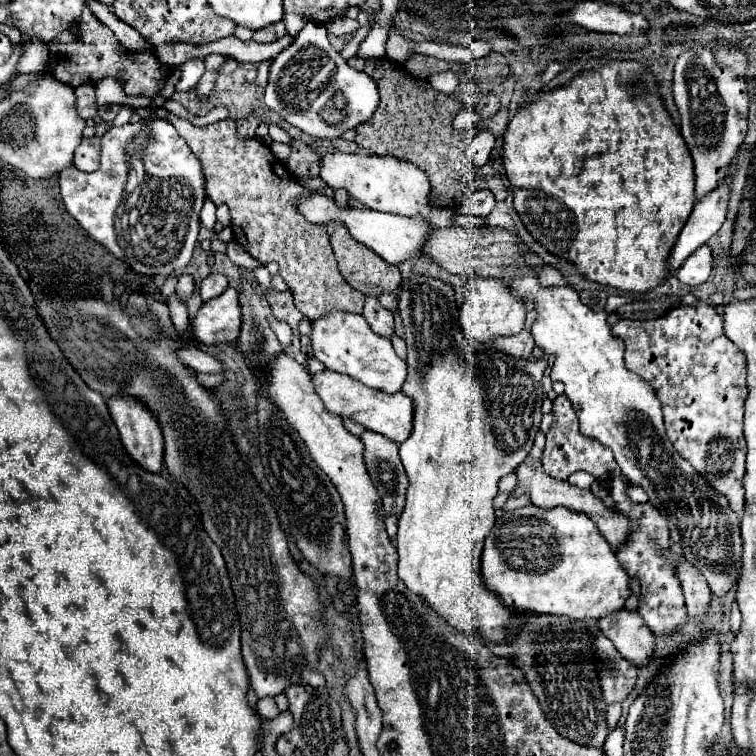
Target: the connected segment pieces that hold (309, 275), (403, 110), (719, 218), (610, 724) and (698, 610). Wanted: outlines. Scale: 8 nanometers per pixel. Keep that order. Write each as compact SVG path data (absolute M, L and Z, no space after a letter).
M168 115L168 121L186 139L192 153L202 161L206 175L206 191L214 205L228 205L232 215L234 239L262 265L274 261L280 267L280 275L294 295L296 307L306 319L316 319L328 309L342 309L350 313L362 313L364 295L352 289L340 271L332 253L330 237L324 225L314 225L298 213L298 199L310 193L322 193L334 197L334 189L322 187L310 191L298 183L298 179L278 161L268 145L254 137L238 141L234 137L234 121L218 121L206 127L194 127L190 121L176 115Z
M388 57L382 59L348 59L358 71L368 73L380 93L380 105L374 111L372 121L364 121L356 127L356 143L364 149L370 149L376 155L396 157L400 161L410 161L418 165L430 181L432 187L432 203L442 208L455 208L472 195L474 191L490 189L494 191L496 201L505 201L508 187L504 187L502 175L494 165L484 165L476 169L470 159L465 157L464 150L468 148L472 131L456 131L452 127L454 116L461 110L462 104L452 95L444 95L430 85L426 89L416 87L414 79L398 65L394 65Z
M720 183L708 197L704 197L702 201L694 205L666 261L672 273L684 263L688 255L692 255L700 245L704 245L722 227L726 219L728 193L730 193L730 183Z
M614 703L606 709L606 721L608 733L614 729L621 716L621 704Z
M682 555L682 565L678 565L676 575L678 575L680 583L682 583L688 613L694 615L694 617L700 617L702 613L706 613L708 603L710 603L710 589L708 589L708 583L706 583L704 575L700 573L700 569L694 567Z

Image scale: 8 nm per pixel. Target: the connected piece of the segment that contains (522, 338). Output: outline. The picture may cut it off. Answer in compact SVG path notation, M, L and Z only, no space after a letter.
M522 331L522 333L516 333L514 337L496 337L492 341L492 347L502 351L502 353L508 353L512 357L526 359L534 347L534 339L532 339L530 331Z

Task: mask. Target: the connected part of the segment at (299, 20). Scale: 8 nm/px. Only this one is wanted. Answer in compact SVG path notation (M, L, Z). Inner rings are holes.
M284 15L284 23L288 29L290 37L296 37L302 31L302 25L306 25L304 17L296 17L296 15Z

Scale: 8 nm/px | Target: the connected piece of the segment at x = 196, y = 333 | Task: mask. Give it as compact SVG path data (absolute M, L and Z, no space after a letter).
M228 287L218 297L206 301L198 315L194 317L192 337L212 345L212 343L230 343L238 339L238 329L242 325L242 309L238 305L238 291Z

